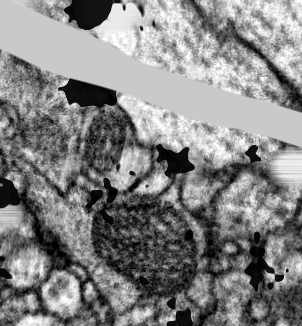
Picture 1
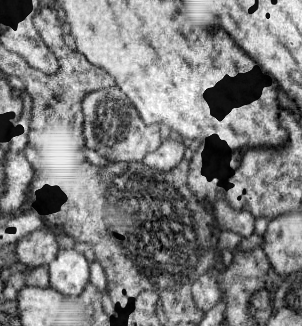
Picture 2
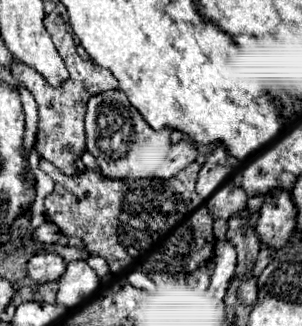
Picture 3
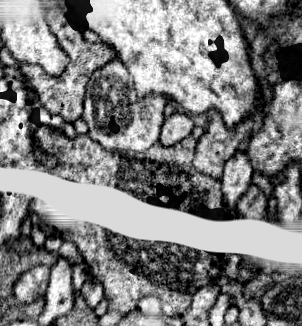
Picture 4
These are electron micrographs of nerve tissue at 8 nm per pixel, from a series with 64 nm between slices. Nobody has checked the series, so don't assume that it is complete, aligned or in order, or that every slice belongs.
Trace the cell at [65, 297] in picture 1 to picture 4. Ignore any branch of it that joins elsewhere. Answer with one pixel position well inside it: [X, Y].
[59, 298]

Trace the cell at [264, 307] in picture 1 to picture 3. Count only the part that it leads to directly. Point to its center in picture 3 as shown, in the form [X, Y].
[248, 292]

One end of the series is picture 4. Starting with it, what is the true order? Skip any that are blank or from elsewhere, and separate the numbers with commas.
4, 3, 2, 1

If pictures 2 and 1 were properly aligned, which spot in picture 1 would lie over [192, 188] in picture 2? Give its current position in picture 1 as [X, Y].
[187, 201]

